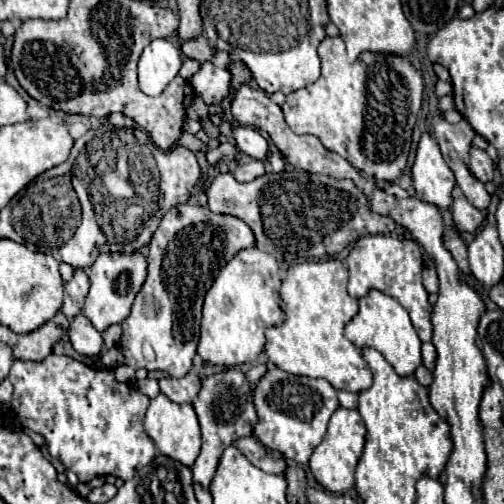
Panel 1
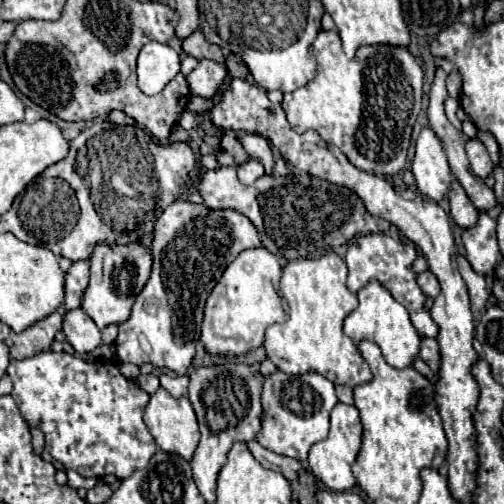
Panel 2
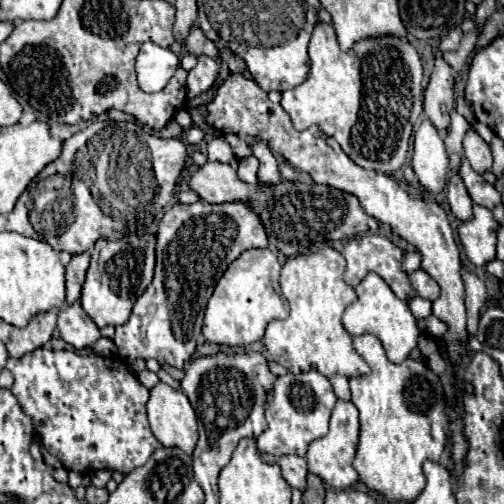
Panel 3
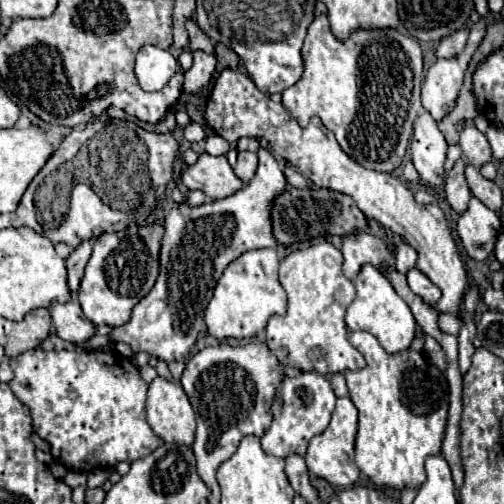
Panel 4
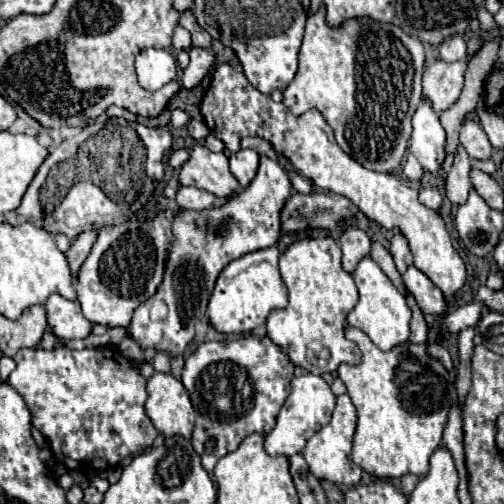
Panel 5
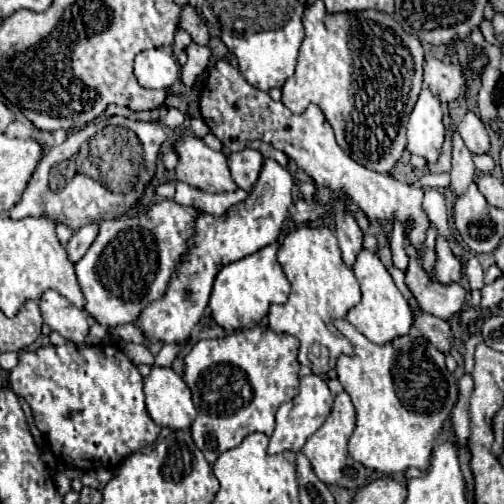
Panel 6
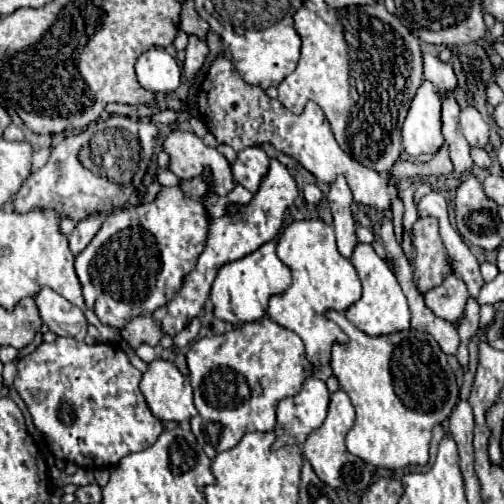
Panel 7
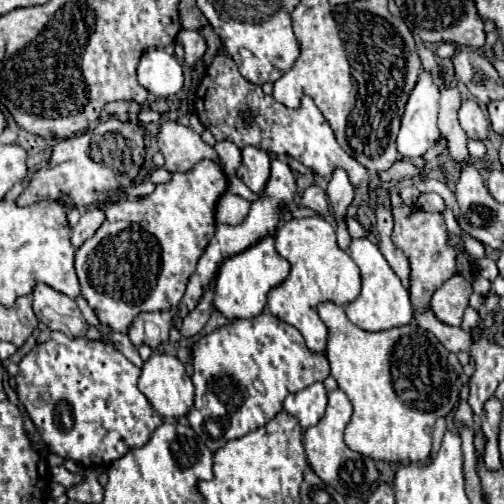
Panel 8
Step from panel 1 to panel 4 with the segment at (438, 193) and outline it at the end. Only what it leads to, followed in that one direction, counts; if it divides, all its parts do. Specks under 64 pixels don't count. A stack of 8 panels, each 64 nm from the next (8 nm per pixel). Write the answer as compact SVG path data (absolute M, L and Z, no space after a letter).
M422 110L414 122L410 150L420 178L430 186L440 186L444 182L444 160L448 144L444 134L438 130L436 120L426 110Z

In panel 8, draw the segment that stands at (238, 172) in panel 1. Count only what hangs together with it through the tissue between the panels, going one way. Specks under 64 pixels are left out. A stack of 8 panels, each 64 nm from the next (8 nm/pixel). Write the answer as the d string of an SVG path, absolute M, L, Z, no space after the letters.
M254 146L242 148L242 166L238 168L238 178L256 194L264 192L264 184L270 176L270 158L264 150Z

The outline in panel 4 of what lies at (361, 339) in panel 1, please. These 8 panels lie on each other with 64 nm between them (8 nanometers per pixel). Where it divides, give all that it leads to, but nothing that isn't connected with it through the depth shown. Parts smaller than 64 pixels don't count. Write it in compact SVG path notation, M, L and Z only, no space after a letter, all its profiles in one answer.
M364 264L360 268L360 274L354 280L354 286L356 286L358 294L356 294L354 302L348 306L346 326L350 330L370 332L388 354L396 354L400 350L410 348L410 342L416 332L416 320L414 320L408 304L396 294L396 290L388 282L388 278L372 264Z

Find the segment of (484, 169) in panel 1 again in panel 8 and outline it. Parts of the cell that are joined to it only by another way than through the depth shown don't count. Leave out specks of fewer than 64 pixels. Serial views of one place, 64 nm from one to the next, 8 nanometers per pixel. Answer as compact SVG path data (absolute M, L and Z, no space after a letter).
M474 100L462 102L462 106L458 110L458 120L460 120L460 126L464 128L464 132L468 134L468 138L484 140L488 136L490 120Z

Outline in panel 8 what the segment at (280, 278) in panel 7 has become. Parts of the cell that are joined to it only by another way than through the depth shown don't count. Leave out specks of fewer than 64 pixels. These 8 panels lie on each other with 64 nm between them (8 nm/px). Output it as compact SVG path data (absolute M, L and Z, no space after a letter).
M264 236L252 248L246 248L244 252L238 252L236 256L230 256L228 260L224 260L224 264L218 270L218 278L216 278L214 306L228 320L258 316L266 306L268 292L280 282L284 282L288 272L290 272L290 264L276 252L274 238Z

